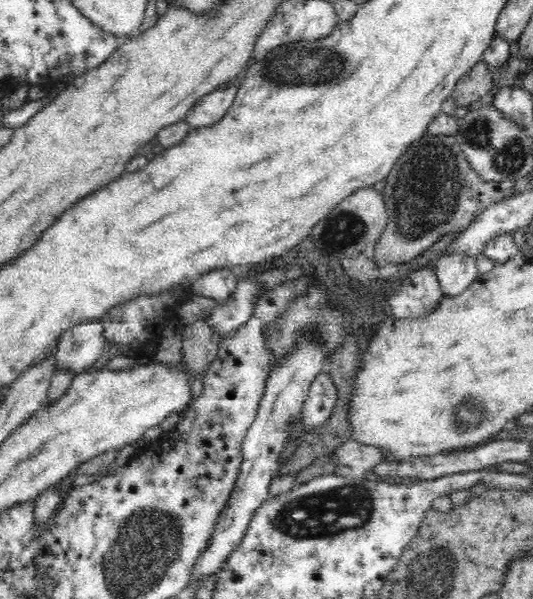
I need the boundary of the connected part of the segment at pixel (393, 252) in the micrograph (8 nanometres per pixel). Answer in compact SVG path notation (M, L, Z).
M428 133L422 136L422 139L415 141L413 144L409 144L409 148L397 159L394 164L394 169L386 176L386 185L384 186L381 194L383 195L384 201L386 202L386 210L388 210L388 223L380 240L375 245L374 251L374 261L376 265L383 267L384 263L406 263L414 261L414 259L420 257L426 249L430 249L434 243L438 242L438 239L444 237L444 235L451 235L453 233L462 232L464 229L468 228L474 220L476 220L486 207L502 201L502 199L509 197L513 193L513 186L515 181L506 180L503 183L497 181L484 181L476 170L468 163L466 156L463 154L460 144L457 142L455 136L451 135L439 135L430 136Z

